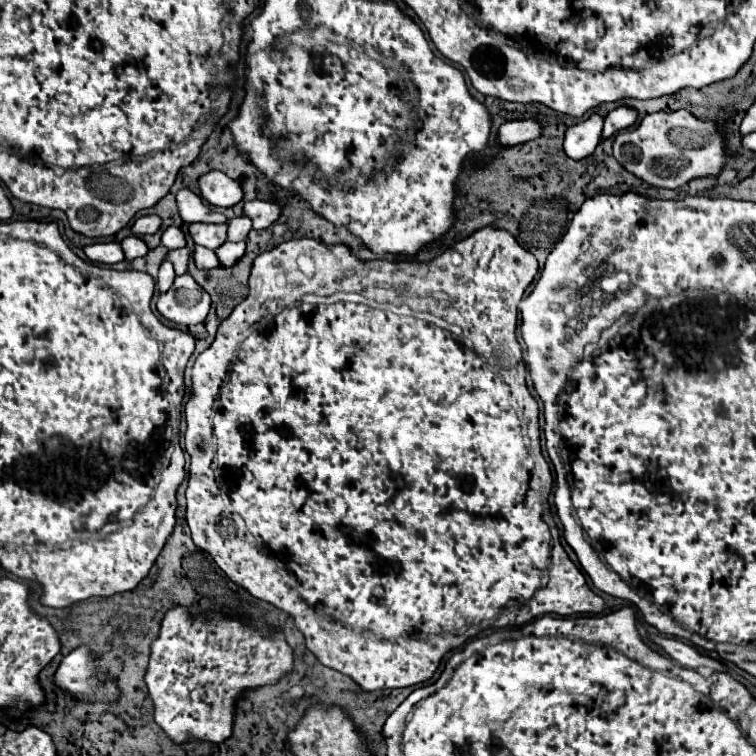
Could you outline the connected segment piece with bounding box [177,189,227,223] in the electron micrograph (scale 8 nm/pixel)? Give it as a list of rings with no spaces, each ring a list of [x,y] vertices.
[[[181,189],[177,193],[177,207],[179,215],[185,223],[227,223],[225,215],[209,211],[209,207],[203,203],[203,199],[189,189]]]

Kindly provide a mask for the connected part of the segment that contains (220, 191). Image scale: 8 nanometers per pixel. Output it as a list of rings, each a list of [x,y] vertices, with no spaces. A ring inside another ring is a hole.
[[[209,171],[199,177],[199,191],[201,197],[217,207],[233,207],[241,201],[243,191],[239,183],[235,183],[231,177],[223,175],[221,171]]]

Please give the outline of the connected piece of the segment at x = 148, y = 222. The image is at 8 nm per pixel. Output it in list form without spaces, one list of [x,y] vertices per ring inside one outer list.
[[[143,215],[143,217],[139,217],[139,219],[133,223],[131,233],[135,233],[135,235],[155,233],[159,227],[161,227],[161,217],[157,217],[157,215]]]

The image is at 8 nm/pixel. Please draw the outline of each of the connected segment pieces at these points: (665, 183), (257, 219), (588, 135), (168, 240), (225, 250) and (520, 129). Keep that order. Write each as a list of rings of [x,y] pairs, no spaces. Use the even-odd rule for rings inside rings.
[[[689,111],[651,113],[633,131],[617,133],[613,141],[613,157],[635,177],[647,181],[653,187],[679,189],[695,177],[719,175],[723,155],[723,135],[715,129],[713,121],[701,121]]]
[[[247,201],[243,205],[243,215],[247,215],[253,221],[253,229],[265,229],[279,217],[279,207],[269,201]]]
[[[599,113],[589,115],[589,119],[577,125],[571,125],[565,131],[565,141],[563,141],[565,153],[575,161],[589,157],[601,139],[601,129],[603,129],[603,117]]]
[[[167,227],[161,235],[161,243],[167,247],[167,249],[179,249],[179,247],[185,247],[185,237],[183,237],[183,231],[179,227]]]
[[[227,241],[227,243],[223,243],[223,247],[215,249],[215,255],[223,267],[233,267],[243,257],[243,253],[245,253],[245,241],[241,241],[241,243]]]
[[[515,119],[507,121],[499,127],[499,141],[501,145],[519,145],[543,135],[543,121],[541,119]]]

